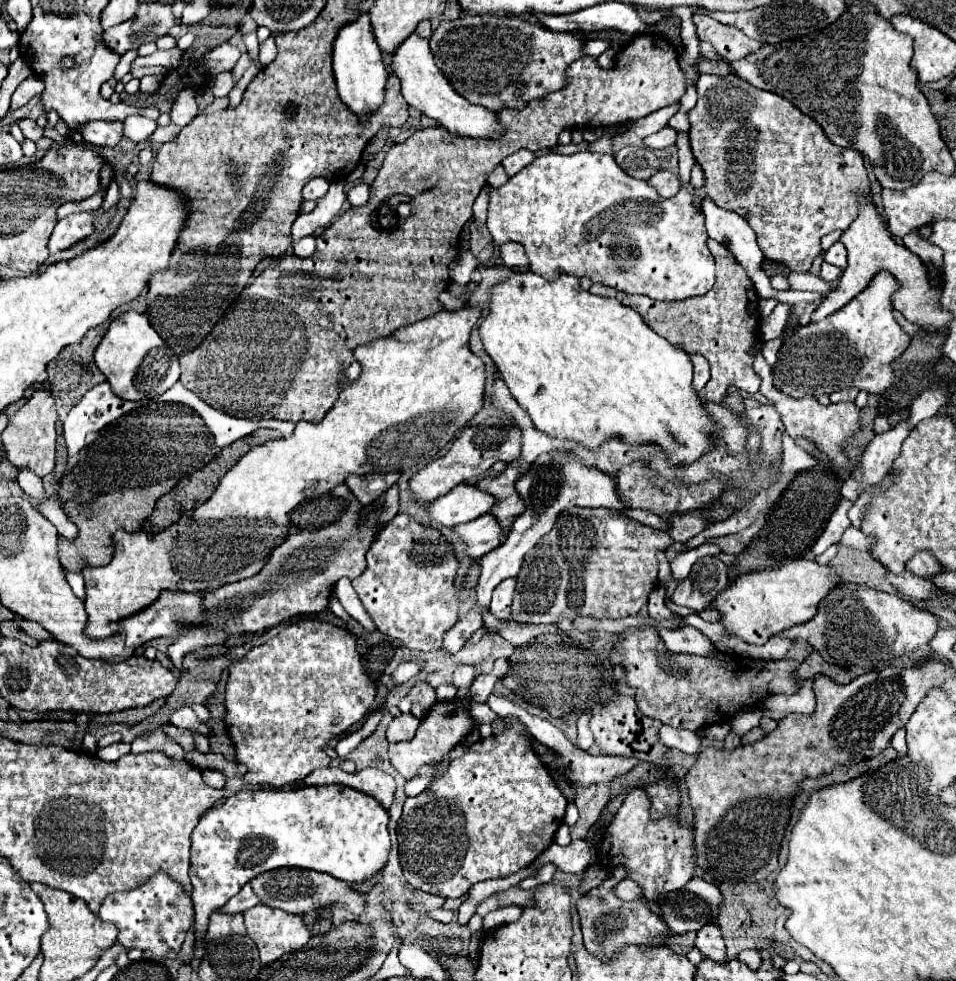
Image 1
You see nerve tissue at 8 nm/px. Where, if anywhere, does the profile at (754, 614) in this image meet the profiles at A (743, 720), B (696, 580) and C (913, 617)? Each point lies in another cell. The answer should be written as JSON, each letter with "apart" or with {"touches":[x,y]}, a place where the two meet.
{"A":"apart","B":{"touches":[719,594]},"C":{"touches":[818,607]}}

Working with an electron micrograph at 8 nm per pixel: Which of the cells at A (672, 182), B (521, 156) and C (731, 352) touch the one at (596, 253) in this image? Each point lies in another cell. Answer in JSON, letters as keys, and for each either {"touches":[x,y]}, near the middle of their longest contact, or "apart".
{"A":{"touches":[659,193]},"B":{"touches":[523,168]},"C":{"touches":[668,300]}}

